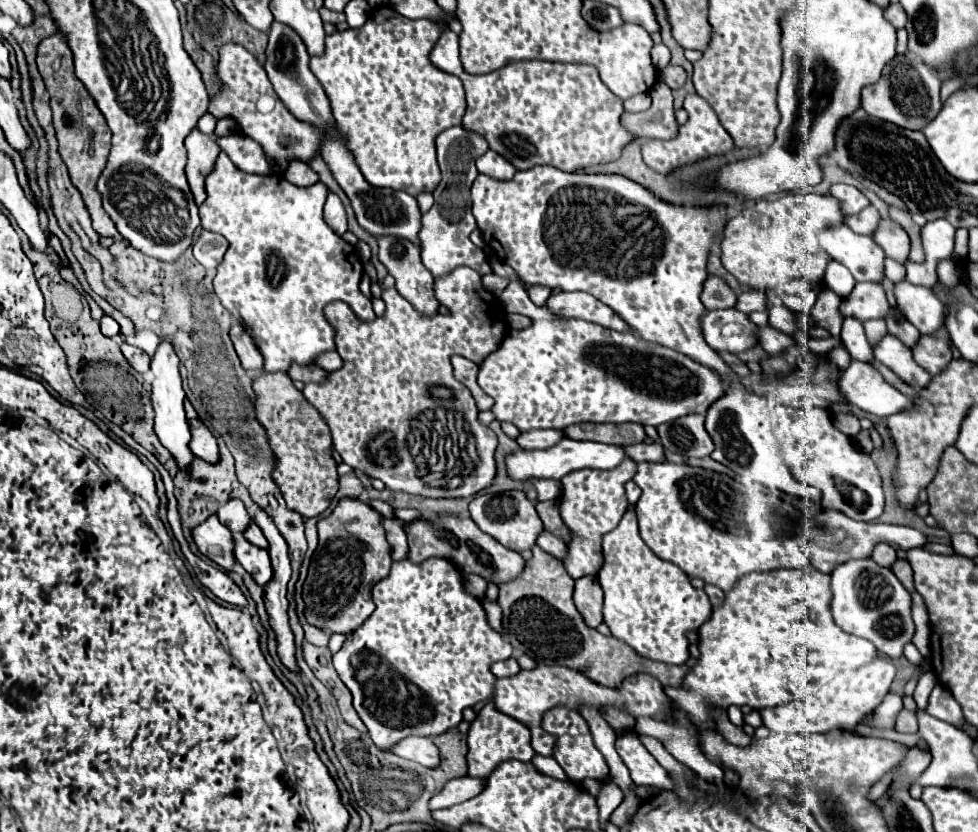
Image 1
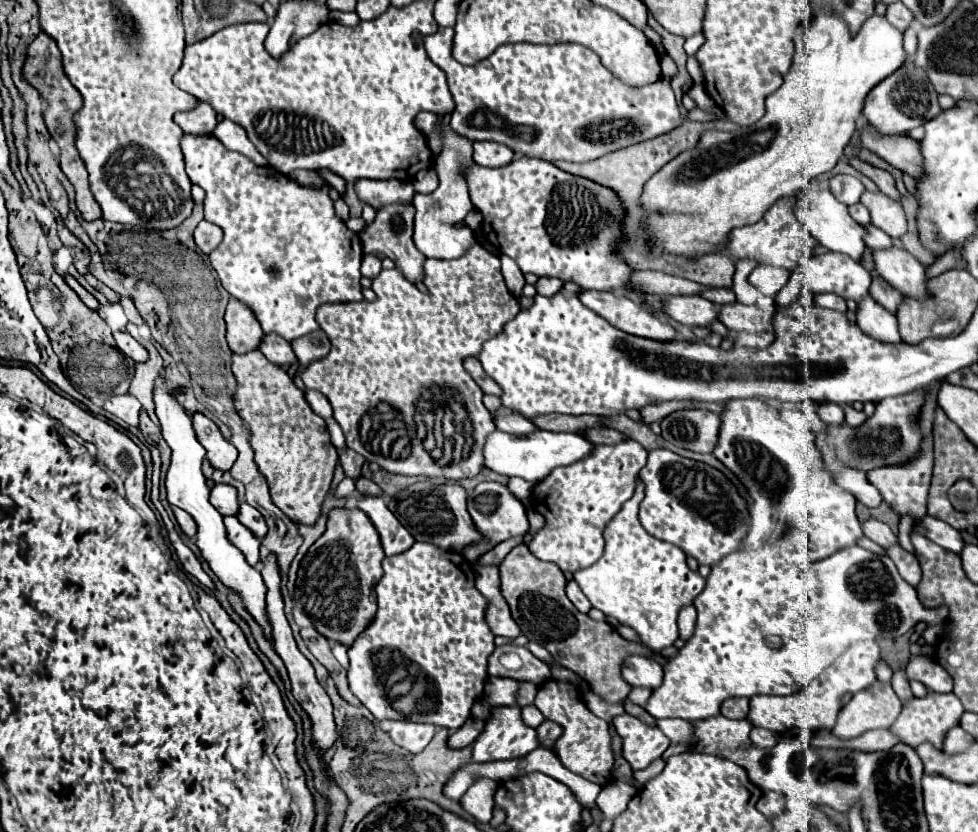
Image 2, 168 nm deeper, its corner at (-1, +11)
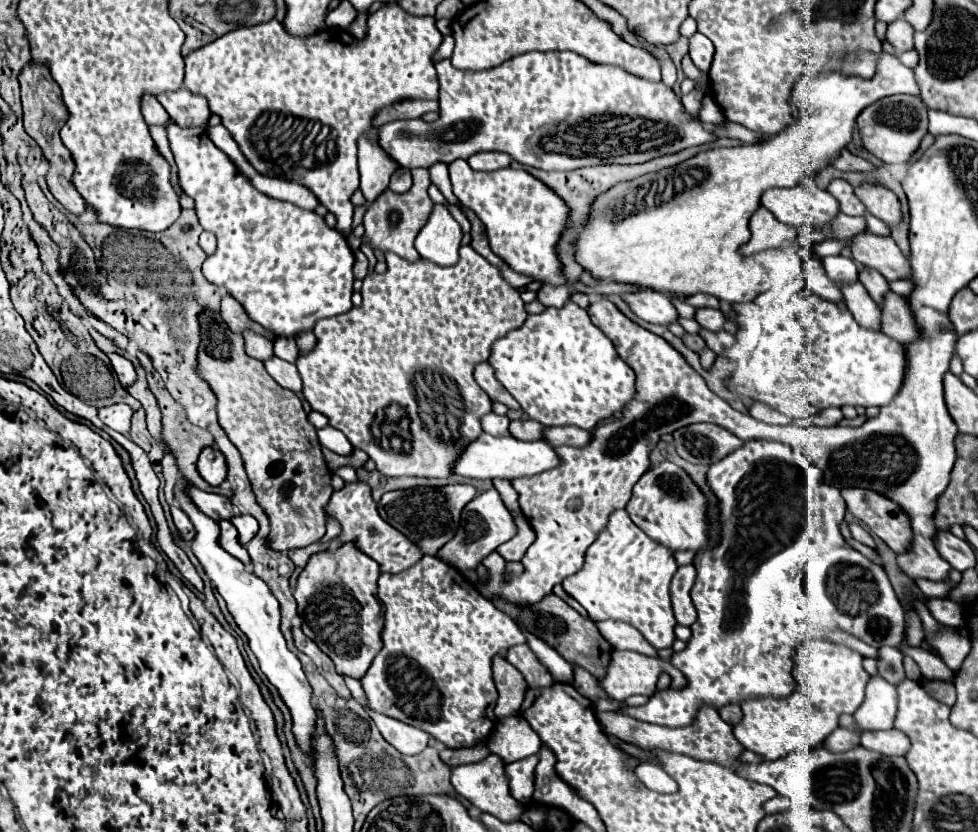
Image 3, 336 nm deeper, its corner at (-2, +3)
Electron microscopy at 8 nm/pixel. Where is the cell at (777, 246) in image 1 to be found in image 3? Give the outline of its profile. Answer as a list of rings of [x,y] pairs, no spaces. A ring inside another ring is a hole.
[[[760,206],[758,212],[750,218],[750,230],[752,238],[740,246],[742,256],[752,256],[774,248],[788,248],[796,244],[800,234],[796,228],[776,220],[776,216],[772,216],[772,212],[764,206]]]

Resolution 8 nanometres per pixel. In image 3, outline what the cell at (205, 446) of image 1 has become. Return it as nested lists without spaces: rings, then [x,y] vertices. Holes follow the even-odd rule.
[[[212,446],[202,448],[200,460],[198,460],[198,472],[208,484],[220,486],[226,480],[226,460],[222,452]]]

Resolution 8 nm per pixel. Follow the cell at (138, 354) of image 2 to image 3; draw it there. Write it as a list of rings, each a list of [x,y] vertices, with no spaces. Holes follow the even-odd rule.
[[[116,352],[108,354],[108,358],[110,358],[110,364],[112,364],[118,380],[122,382],[122,386],[124,388],[130,386],[136,380],[136,368],[134,368],[134,364],[128,358],[124,358],[124,356],[116,354]]]

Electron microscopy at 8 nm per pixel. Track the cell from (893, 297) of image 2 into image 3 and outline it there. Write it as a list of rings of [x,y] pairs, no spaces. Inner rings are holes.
[[[866,268],[866,270],[860,272],[860,282],[868,290],[868,294],[876,300],[876,304],[882,304],[884,296],[890,292],[888,282],[878,272],[874,272],[872,268]]]

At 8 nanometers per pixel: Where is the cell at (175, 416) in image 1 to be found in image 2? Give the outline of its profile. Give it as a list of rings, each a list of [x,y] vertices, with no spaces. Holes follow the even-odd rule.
[[[159,376],[157,382],[155,382],[155,412],[157,412],[157,418],[161,422],[163,438],[165,438],[165,442],[171,448],[171,464],[169,464],[167,478],[165,478],[165,488],[167,488],[167,500],[169,500],[169,504],[179,506],[187,514],[191,514],[191,518],[197,524],[195,544],[201,550],[203,560],[209,564],[211,572],[219,578],[219,582],[223,582],[223,586],[227,586],[229,590],[233,590],[233,592],[237,592],[241,596],[245,610],[255,618],[255,622],[263,630],[263,636],[273,644],[271,624],[269,624],[267,606],[265,606],[265,592],[267,592],[267,588],[265,588],[265,582],[261,578],[261,572],[257,572],[253,566],[249,566],[247,560],[245,560],[245,556],[227,540],[225,526],[223,526],[223,516],[209,504],[209,488],[207,488],[205,476],[201,472],[201,462],[205,458],[205,448],[197,442],[191,418],[177,404],[177,400],[171,396],[169,382],[165,382],[163,376]]]

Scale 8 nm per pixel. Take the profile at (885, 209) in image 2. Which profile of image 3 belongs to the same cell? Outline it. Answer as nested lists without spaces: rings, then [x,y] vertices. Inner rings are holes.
[[[862,184],[856,188],[856,196],[866,206],[866,212],[880,218],[888,228],[902,222],[900,200],[888,188],[876,184]]]

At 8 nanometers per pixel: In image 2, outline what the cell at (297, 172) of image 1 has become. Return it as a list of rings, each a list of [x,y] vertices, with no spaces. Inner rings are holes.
[[[321,170],[319,174],[321,174],[341,196],[345,196],[345,180],[343,180],[343,178],[339,178],[337,174],[333,174],[333,172],[329,172],[329,170]]]

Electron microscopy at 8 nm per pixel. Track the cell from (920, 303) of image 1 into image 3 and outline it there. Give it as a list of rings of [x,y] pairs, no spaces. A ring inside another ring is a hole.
[[[870,232],[858,234],[852,240],[852,256],[866,268],[880,272],[888,282],[910,276],[910,262],[904,258],[892,238],[882,238]]]

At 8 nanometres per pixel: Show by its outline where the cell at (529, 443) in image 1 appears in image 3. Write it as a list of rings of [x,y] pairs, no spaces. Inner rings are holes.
[[[490,412],[490,414],[486,414],[486,416],[482,418],[482,428],[484,428],[484,432],[488,432],[488,434],[492,434],[492,436],[510,436],[508,426],[510,426],[508,416],[498,416],[498,414]]]

